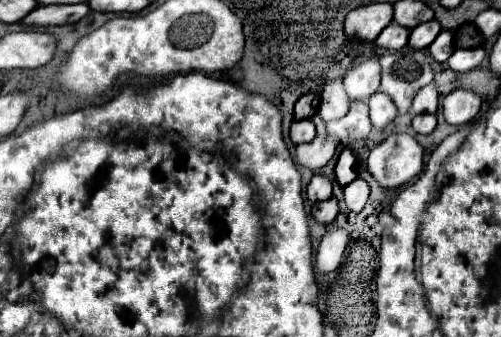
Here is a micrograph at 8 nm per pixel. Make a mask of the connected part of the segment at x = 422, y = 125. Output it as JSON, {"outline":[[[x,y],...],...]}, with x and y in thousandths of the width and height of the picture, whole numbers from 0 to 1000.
{"outline":[[[838,338],[822,350],[822,380],[834,398],[858,398],[870,380],[870,344],[866,338]]]}

